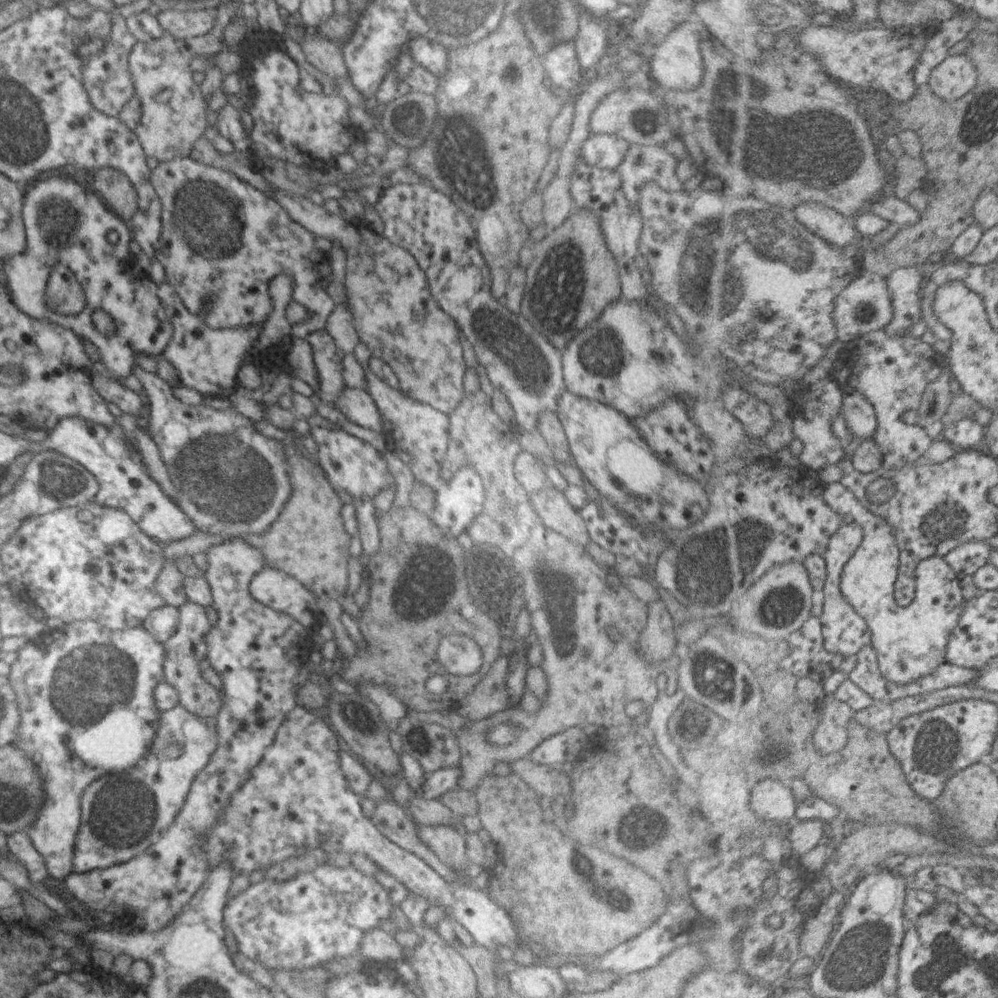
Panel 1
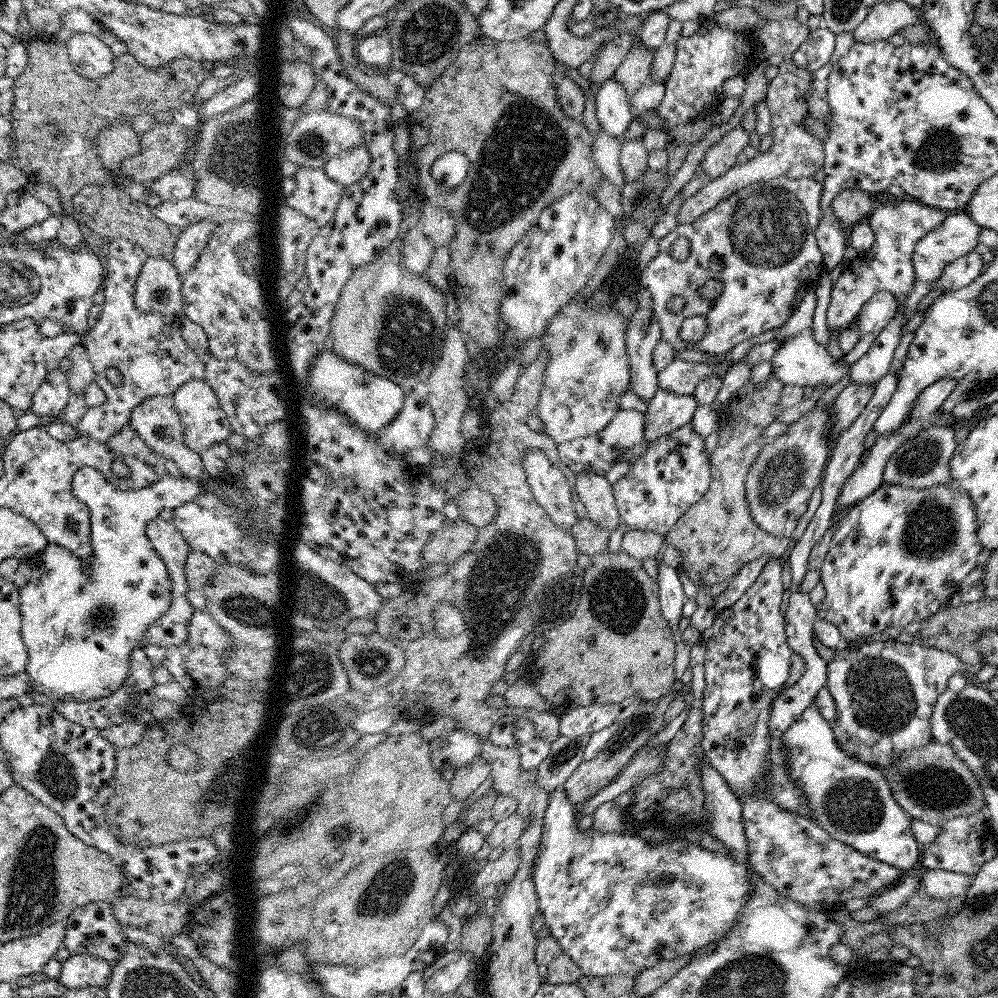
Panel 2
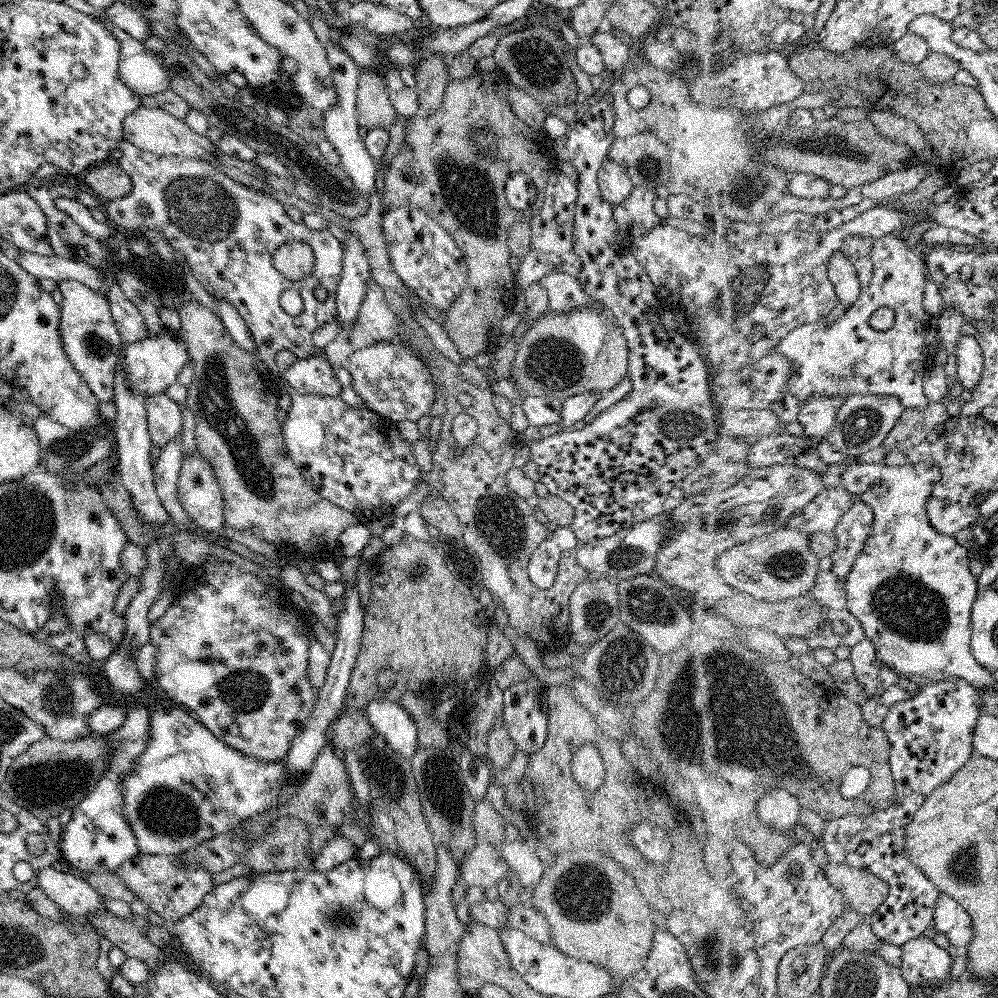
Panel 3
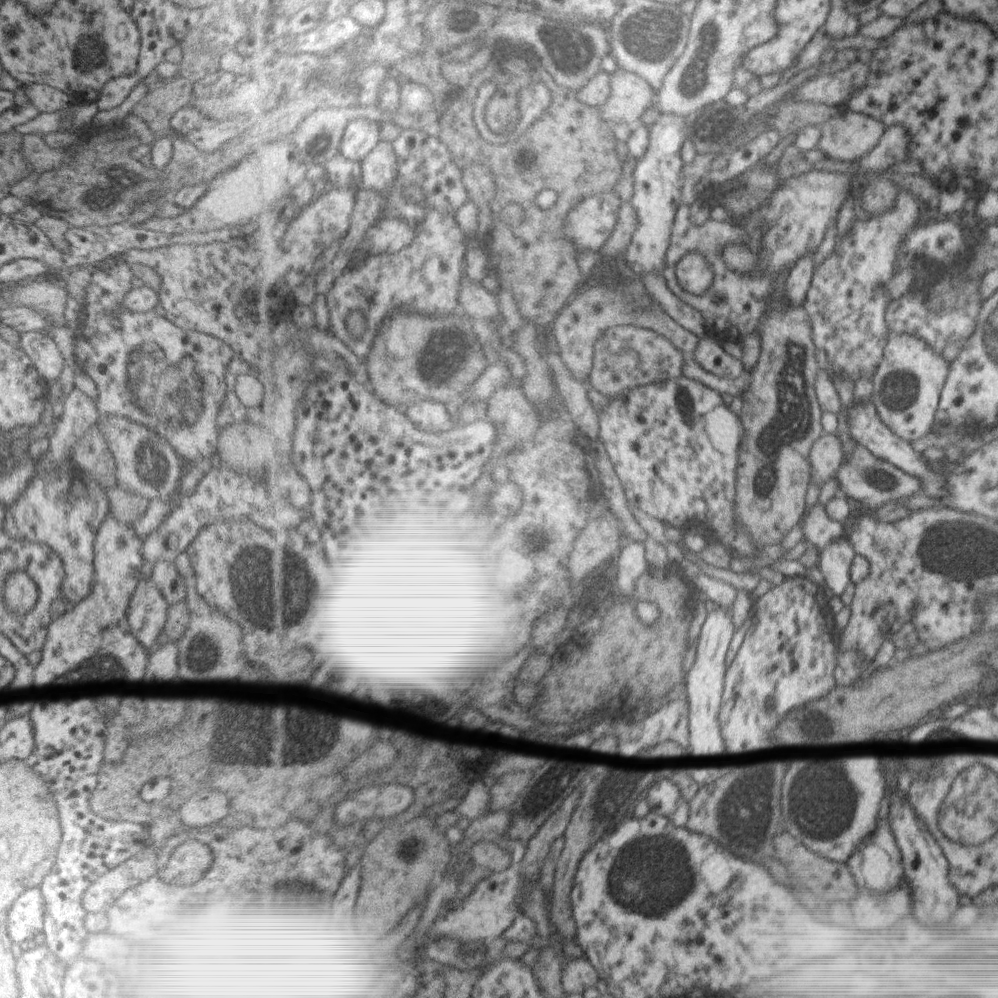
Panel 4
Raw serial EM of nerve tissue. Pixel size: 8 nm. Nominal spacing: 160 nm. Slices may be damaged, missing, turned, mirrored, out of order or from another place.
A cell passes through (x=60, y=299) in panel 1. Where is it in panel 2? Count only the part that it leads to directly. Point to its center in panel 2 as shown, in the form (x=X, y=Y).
(x=957, y=238)

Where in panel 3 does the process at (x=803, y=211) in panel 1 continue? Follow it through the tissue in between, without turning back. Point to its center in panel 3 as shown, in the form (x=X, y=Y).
(x=842, y=272)

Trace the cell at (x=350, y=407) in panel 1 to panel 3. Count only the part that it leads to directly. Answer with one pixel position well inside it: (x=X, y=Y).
(x=313, y=375)

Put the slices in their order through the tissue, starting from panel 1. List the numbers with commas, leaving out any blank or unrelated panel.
1, 2, 3, 4

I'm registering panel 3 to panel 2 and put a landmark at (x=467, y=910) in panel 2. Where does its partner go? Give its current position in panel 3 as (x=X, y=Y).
(x=499, y=940)

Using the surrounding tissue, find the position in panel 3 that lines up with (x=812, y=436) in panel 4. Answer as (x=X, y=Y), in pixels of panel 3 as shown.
(x=190, y=410)

